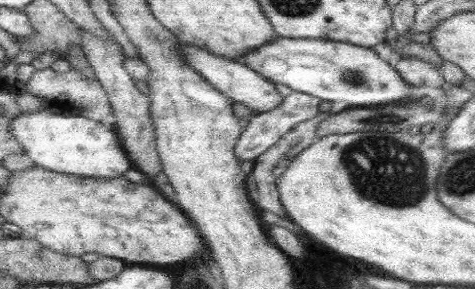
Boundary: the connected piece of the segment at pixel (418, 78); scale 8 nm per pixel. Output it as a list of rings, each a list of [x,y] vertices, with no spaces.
[[[413,57],[395,59],[392,61],[392,66],[412,87],[441,87],[444,83],[439,68]]]

